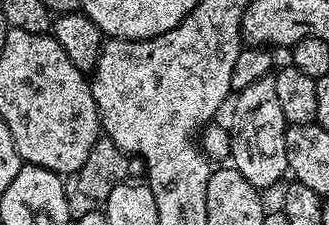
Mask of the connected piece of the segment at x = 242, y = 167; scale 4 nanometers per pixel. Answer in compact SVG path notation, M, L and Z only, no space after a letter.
M268 76L249 84L249 88L238 91L235 102L235 115L229 121L229 133L231 135L231 153L230 161L233 163L233 169L241 172L249 184L256 186L259 191L266 191L266 186L275 186L279 181L284 181L287 169L287 153L285 152L285 132L289 123L281 112L281 103L277 100L277 84L274 77Z

